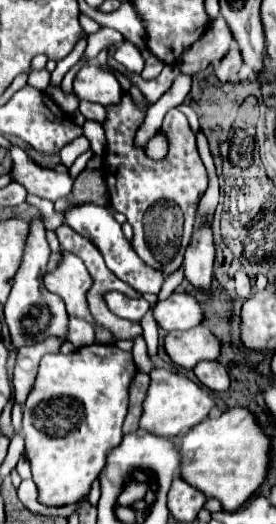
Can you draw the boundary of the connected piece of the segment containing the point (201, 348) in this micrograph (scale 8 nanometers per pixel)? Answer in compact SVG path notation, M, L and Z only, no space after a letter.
M204 325L190 331L170 331L164 345L170 359L184 369L192 369L202 359L218 359L222 351L220 339Z

